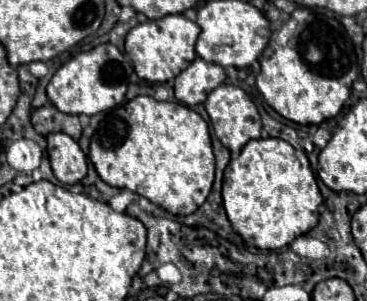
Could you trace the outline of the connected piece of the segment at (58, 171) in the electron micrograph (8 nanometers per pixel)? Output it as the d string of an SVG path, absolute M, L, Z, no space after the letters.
M50 133L46 139L50 165L56 179L66 185L82 181L88 173L88 163L80 145L66 133Z

